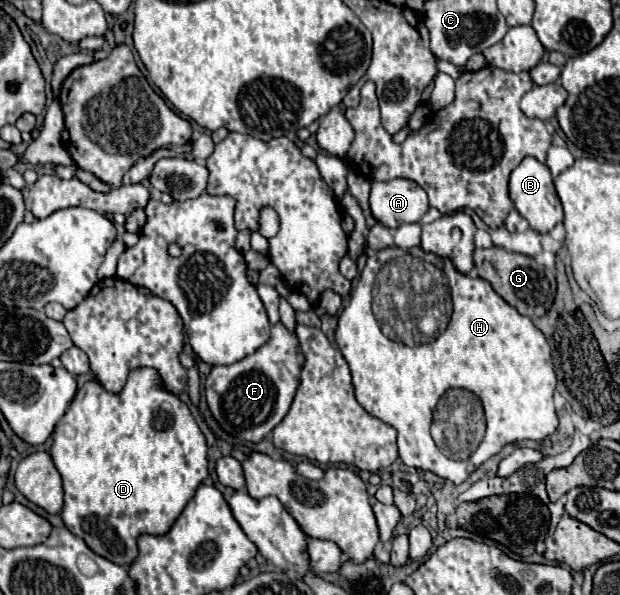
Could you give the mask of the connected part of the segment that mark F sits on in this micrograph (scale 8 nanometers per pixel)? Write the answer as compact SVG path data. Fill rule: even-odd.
M282 322L272 326L270 340L254 354L228 366L214 366L206 378L206 400L218 424L244 442L260 442L290 410L292 398L300 384L304 354L298 336Z

